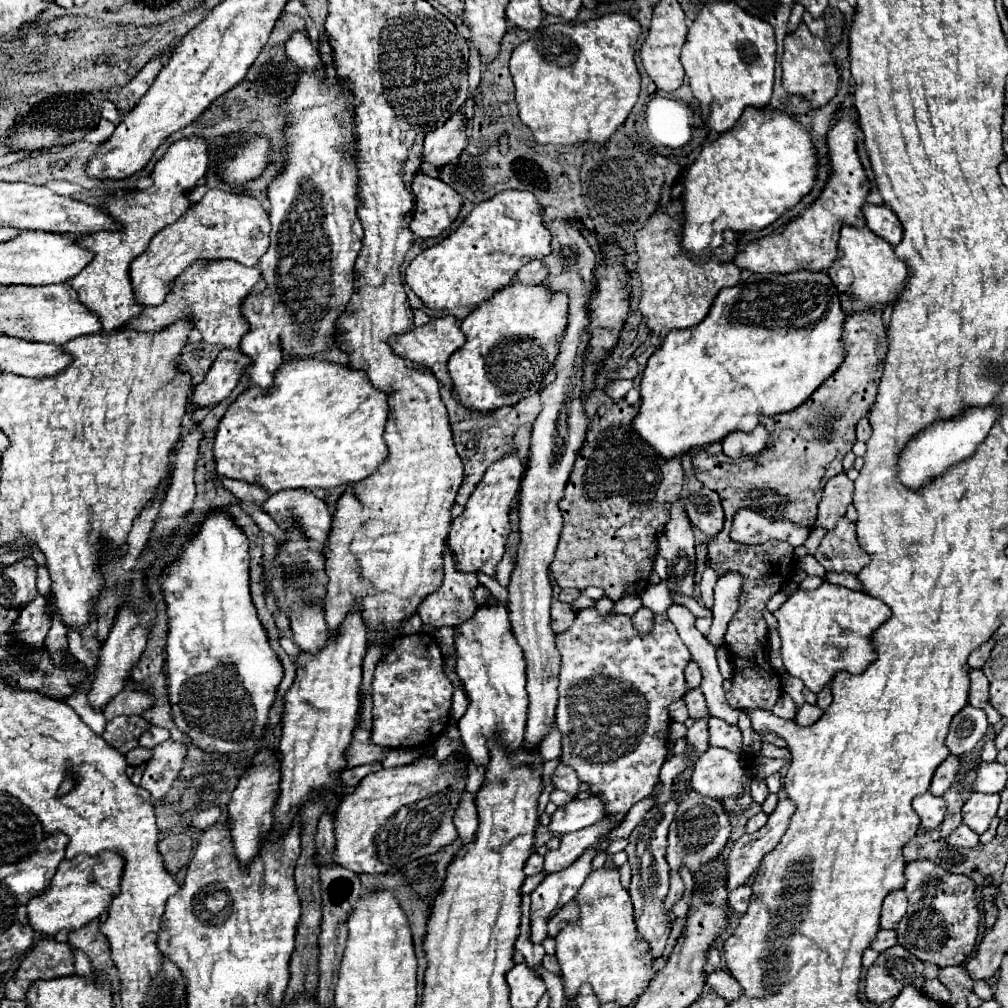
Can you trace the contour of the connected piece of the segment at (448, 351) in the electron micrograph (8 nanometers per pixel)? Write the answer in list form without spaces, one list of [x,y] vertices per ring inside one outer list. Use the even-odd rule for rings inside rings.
[[[446,316],[446,318],[438,318],[438,320],[432,320],[430,324],[422,326],[422,328],[416,328],[412,332],[406,332],[402,336],[392,336],[390,340],[390,348],[396,352],[396,356],[400,358],[406,358],[406,360],[412,360],[424,368],[428,368],[436,380],[444,386],[452,386],[450,382],[450,376],[448,376],[448,358],[458,350],[462,348],[466,342],[466,336],[462,334],[458,322],[454,316]]]

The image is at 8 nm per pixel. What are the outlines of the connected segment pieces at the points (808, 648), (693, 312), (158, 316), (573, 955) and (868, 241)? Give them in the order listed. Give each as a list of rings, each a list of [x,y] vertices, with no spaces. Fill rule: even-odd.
[[[824,582],[816,590],[796,590],[774,612],[774,616],[778,618],[778,632],[782,638],[782,658],[786,670],[792,676],[800,678],[808,690],[818,694],[826,684],[830,684],[830,680],[838,672],[846,670],[850,674],[862,674],[876,660],[876,650],[872,648],[874,646],[872,634],[892,616],[892,610],[882,600],[876,600],[864,592],[852,592],[848,588]]]
[[[672,200],[672,212],[660,206],[650,220],[636,232],[638,250],[638,276],[642,278],[642,298],[638,310],[648,322],[652,334],[664,338],[670,330],[690,328],[704,320],[716,294],[740,282],[740,268],[732,264],[736,254],[736,234],[726,230],[726,242],[712,252],[708,260],[682,252],[682,226],[684,226],[682,200]]]
[[[216,260],[212,264],[194,264],[188,272],[176,278],[172,292],[166,296],[162,306],[144,308],[138,318],[128,322],[130,330],[138,332],[160,332],[178,320],[192,320],[192,332],[196,344],[186,344],[180,352],[180,372],[190,372],[192,386],[200,384],[208,374],[218,352],[224,348],[238,348],[244,332],[248,332],[248,322],[240,314],[240,304],[246,294],[260,280],[258,268],[244,268],[242,264],[230,260]]]
[[[618,868],[592,870],[574,900],[580,906],[580,916],[556,938],[556,958],[562,968],[566,1000],[574,998],[584,982],[590,982],[602,1002],[616,1000],[618,1004],[632,1004],[656,972],[644,960],[644,948],[636,948],[634,908],[628,890],[620,884]]]
[[[842,226],[838,242],[838,258],[828,270],[828,276],[838,288],[838,296],[844,312],[862,312],[874,304],[888,304],[896,300],[896,294],[902,292],[906,280],[906,264],[894,254],[892,246],[864,228]]]

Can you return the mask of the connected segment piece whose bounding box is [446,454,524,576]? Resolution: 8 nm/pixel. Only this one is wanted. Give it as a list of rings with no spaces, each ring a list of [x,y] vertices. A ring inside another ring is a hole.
[[[510,454],[496,464],[488,468],[482,482],[472,492],[464,514],[460,518],[452,520],[452,528],[448,534],[448,548],[452,550],[456,570],[460,572],[484,572],[488,576],[494,576],[498,562],[504,556],[506,538],[510,534],[510,510],[512,500],[518,492],[520,476],[524,472],[524,466],[518,460],[518,454]]]

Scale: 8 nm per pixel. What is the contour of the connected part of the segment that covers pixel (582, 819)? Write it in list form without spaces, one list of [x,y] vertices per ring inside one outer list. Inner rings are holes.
[[[586,798],[586,800],[572,800],[566,806],[560,806],[552,818],[550,818],[550,832],[556,834],[570,834],[578,832],[582,828],[588,828],[604,818],[604,806],[596,798]]]

